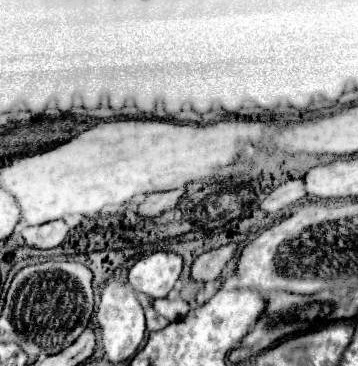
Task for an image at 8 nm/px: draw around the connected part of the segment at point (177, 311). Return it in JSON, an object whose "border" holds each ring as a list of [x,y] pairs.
{"border":[[[166,298],[155,299],[152,305],[158,314],[165,316],[171,322],[184,318],[191,310],[189,303],[182,299],[172,301]]]}

